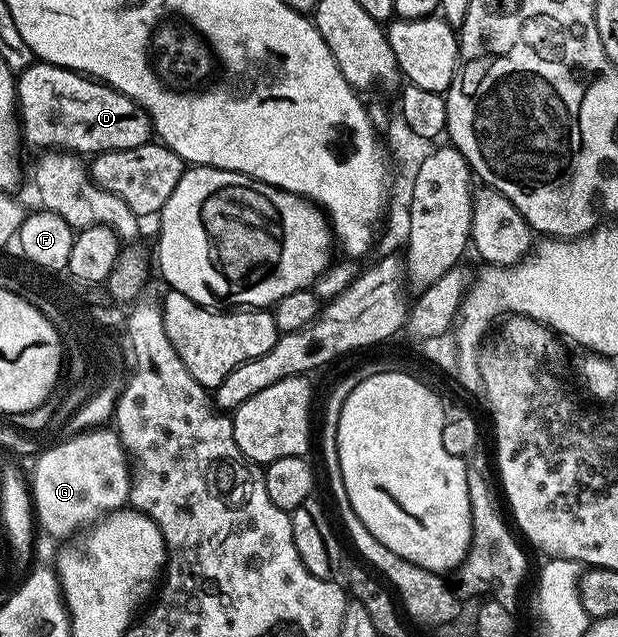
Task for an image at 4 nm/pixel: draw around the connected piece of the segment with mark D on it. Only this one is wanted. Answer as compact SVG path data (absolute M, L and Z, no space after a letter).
M34 60L26 70L16 75L17 80L17 114L19 115L19 134L29 146L34 146L37 152L46 150L67 150L82 156L96 156L108 150L123 148L139 148L144 142L154 137L153 124L145 111L136 106L123 92L68 70L50 62Z

